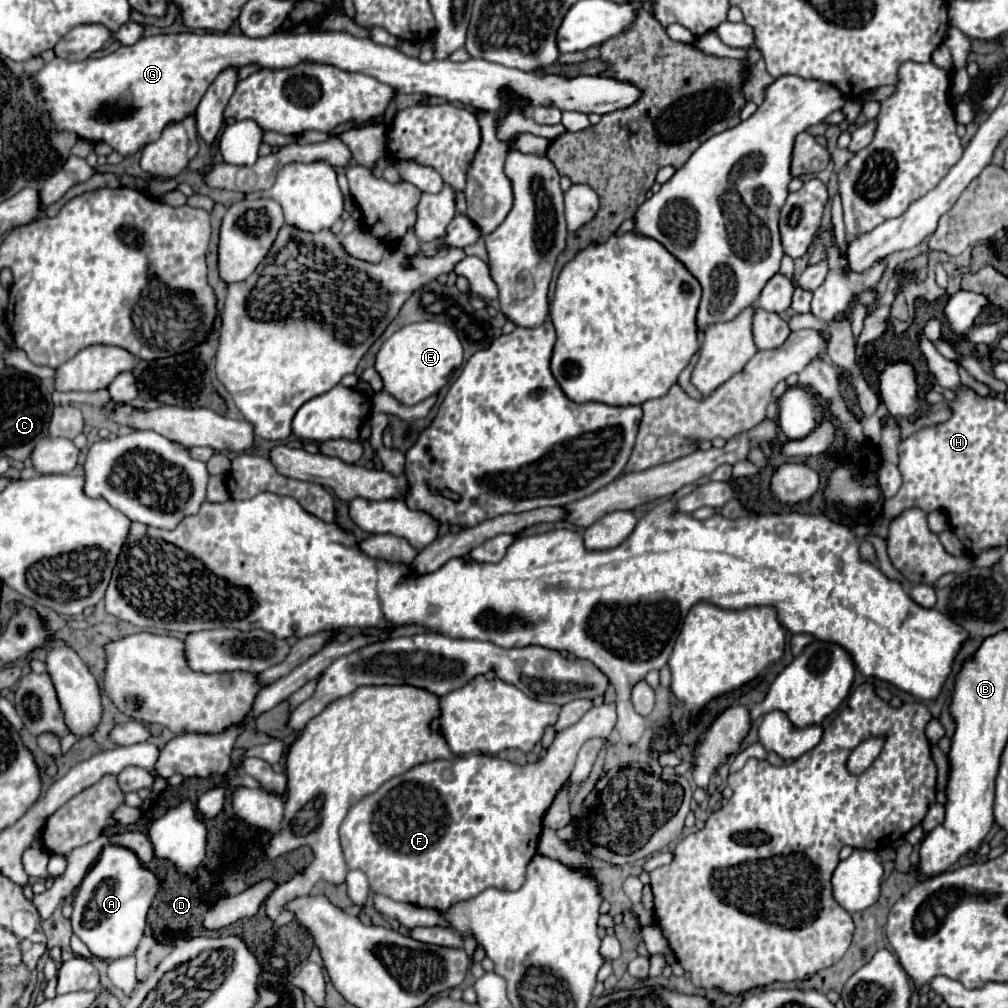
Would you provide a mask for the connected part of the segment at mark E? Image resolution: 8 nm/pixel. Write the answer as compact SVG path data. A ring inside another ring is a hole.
M434 320L416 322L394 332L376 354L376 370L384 380L384 390L406 406L414 406L448 384L452 372L462 364L464 350L456 332Z

